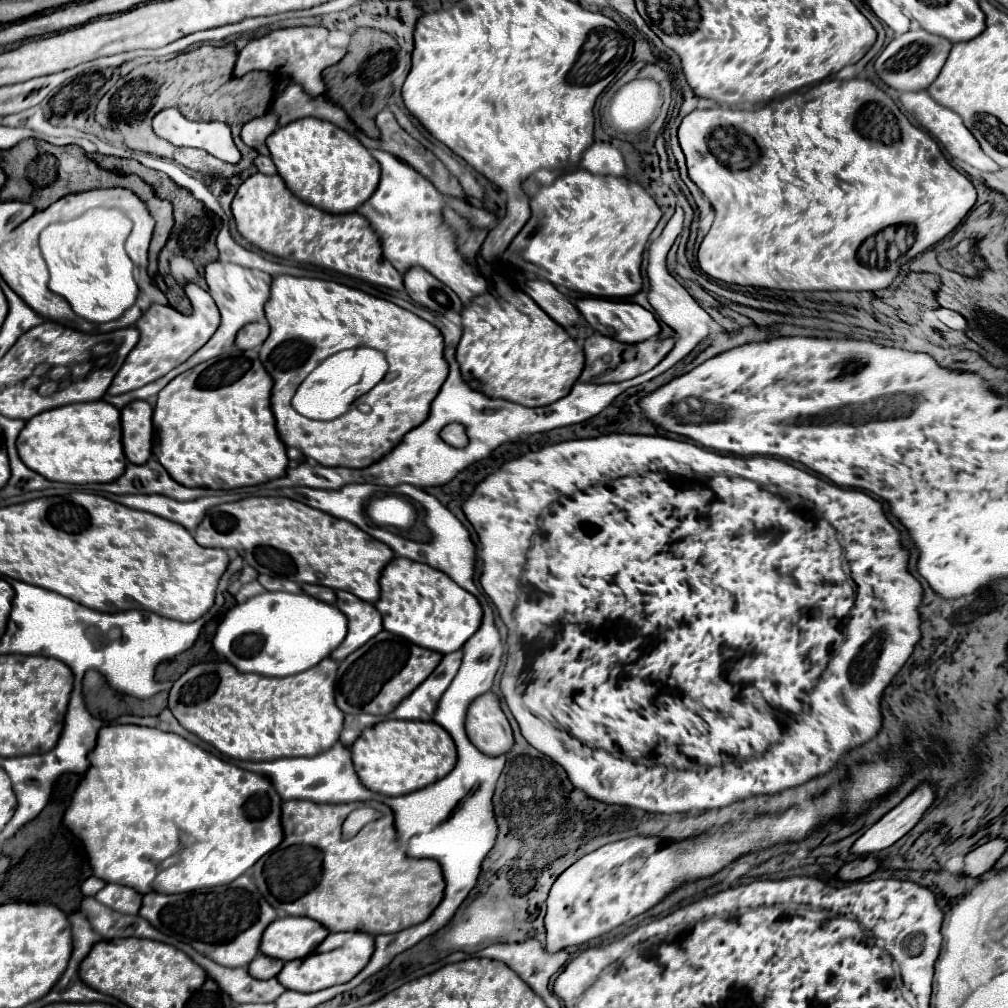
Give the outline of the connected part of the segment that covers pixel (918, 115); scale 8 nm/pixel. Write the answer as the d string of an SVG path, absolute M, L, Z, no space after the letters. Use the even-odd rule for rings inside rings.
M927 91L901 93L901 95L899 95L899 101L901 101L903 107L907 109L907 113L913 115L913 119L915 119L923 129L927 129L927 131L949 151L951 157L961 159L961 161L965 161L965 163L969 163L969 165L973 165L973 167L977 167L977 169L981 169L981 171L997 171L997 169L999 169L997 163L993 163L993 161L981 151L977 139L975 139L975 137L971 135L971 131L963 125L961 117L959 117L955 111L951 111L951 109L939 105L937 101L933 101Z

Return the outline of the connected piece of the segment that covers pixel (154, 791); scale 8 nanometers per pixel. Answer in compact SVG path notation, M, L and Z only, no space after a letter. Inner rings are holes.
M109 725L99 731L97 747L89 755L89 761L91 761L91 767L85 773L83 781L79 783L79 787L63 815L63 825L83 841L89 861L95 869L95 877L103 879L105 883L121 883L121 885L133 887L135 891L139 891L143 895L147 891L169 895L169 893L185 893L185 891L193 891L193 889L203 889L203 887L227 885L229 881L235 881L247 869L251 869L265 853L271 853L273 849L277 849L277 845L281 845L281 841L283 841L281 799L277 797L277 791L273 789L273 785L269 785L269 781L265 781L265 777L239 769L239 767L215 757L213 753L203 751L201 747L189 743L187 739L183 739L175 733L165 733L159 729L139 727L139 725Z

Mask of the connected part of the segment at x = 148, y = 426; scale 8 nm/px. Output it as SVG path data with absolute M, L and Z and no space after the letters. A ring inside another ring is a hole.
M131 401L121 409L121 427L123 427L123 449L131 463L145 463L151 457L151 439L153 439L153 409L147 401Z

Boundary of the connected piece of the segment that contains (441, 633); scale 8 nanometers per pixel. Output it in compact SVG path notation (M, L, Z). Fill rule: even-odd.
M395 557L381 573L381 597L375 603L383 615L383 627L419 647L433 649L437 653L459 651L473 633L481 627L483 607L479 599L459 587L445 573L411 559Z

